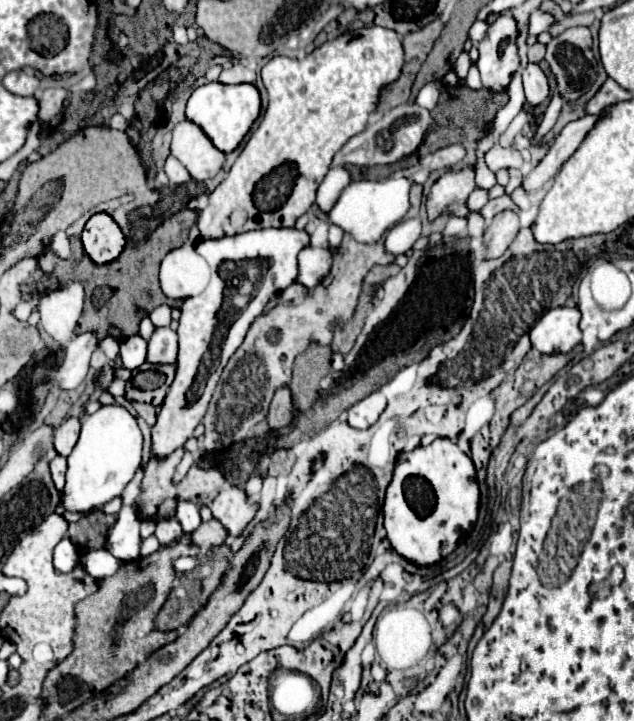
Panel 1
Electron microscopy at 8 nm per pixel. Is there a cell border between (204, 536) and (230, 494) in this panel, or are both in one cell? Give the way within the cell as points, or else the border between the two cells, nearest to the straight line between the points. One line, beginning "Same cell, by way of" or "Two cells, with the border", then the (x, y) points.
Two cells, with the border (214, 518), (219, 520), (222, 526), (229, 532), (229, 538), (226, 540), (226, 543)

